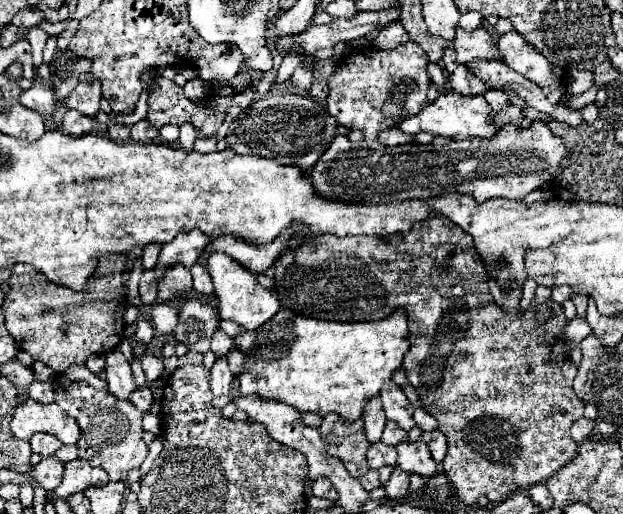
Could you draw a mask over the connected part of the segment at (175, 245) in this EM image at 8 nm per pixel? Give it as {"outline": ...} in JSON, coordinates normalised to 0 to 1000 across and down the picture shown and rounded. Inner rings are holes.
{"outline":[[[308,446],[308,453],[283,457],[273,473],[266,473],[260,481],[260,492],[250,512],[250,543],[260,539],[260,527],[270,516],[292,512],[292,516],[305,519],[308,512],[315,512],[321,504],[321,492],[331,484],[331,477],[337,469],[340,469],[340,461],[321,453],[321,446]]]}

